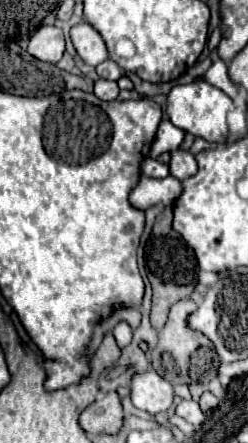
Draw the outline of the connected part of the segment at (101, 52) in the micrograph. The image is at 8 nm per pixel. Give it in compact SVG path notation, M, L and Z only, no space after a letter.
M81 21L71 29L71 41L75 45L77 55L87 63L87 65L99 65L105 59L109 59L107 47L103 37L99 35L97 29L93 29L89 23Z

